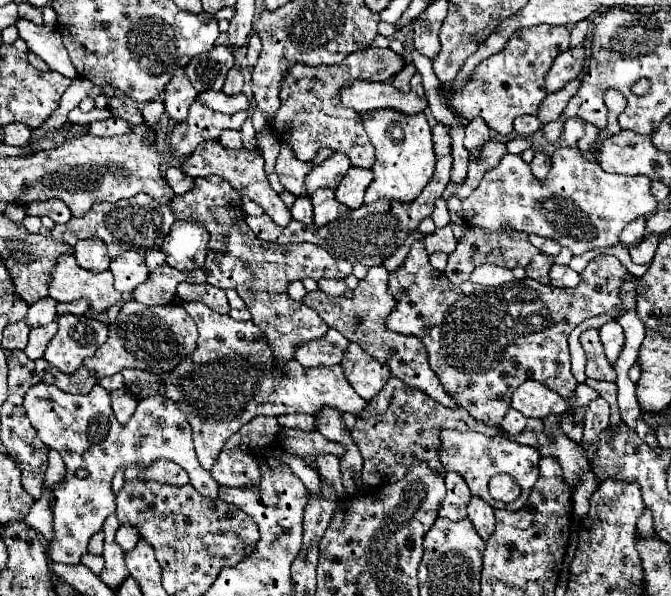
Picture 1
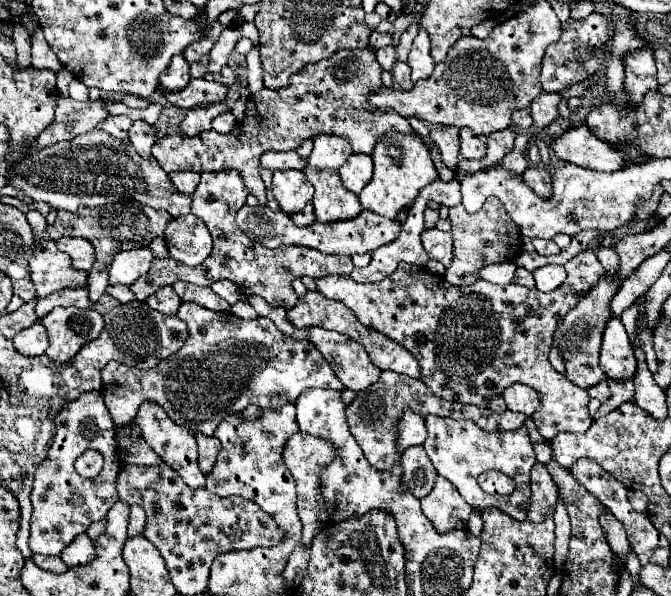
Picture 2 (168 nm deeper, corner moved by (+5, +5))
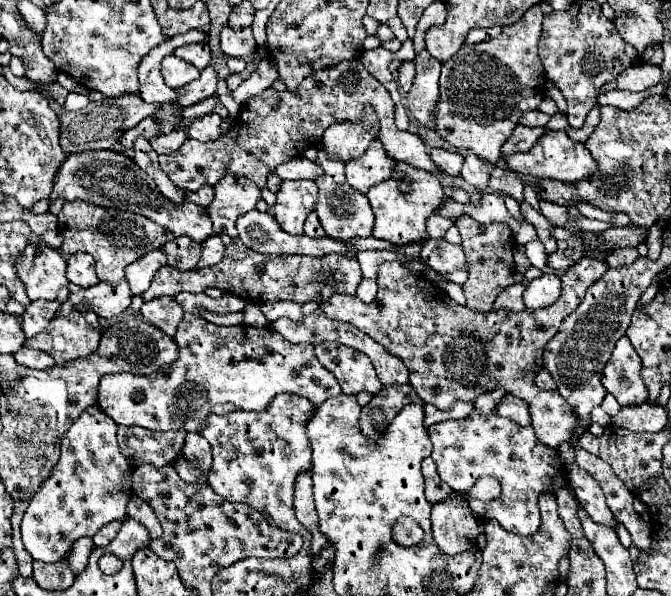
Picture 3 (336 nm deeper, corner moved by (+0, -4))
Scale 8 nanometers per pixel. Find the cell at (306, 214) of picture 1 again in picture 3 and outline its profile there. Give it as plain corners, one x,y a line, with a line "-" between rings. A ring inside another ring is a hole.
310,212
306,222
304,222
304,234
310,238
320,238
324,234
324,228
320,226
320,220
316,216
316,212

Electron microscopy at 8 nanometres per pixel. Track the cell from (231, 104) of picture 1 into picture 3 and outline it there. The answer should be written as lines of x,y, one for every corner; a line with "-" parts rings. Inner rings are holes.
198,30
178,34
178,36
172,36
166,44
160,44
158,48
154,48
146,58
142,58
142,62
138,66
142,100
152,102
152,104
170,104
170,106
174,106
176,104
174,98
178,98
178,90
164,84
164,78
160,74
160,62
166,54
172,54
176,50
176,46
206,42
208,38
210,38
208,32
198,32

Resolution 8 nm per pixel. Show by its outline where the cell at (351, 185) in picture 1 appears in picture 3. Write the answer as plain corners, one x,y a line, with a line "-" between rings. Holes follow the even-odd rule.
372,142
362,158
346,162
346,182
352,190
366,194
372,186
388,180
394,170
394,160
384,152
380,142

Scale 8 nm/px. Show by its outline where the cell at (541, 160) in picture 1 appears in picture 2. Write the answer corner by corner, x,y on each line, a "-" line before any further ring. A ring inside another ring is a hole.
529,167
523,173
523,181
541,197
541,199
549,199
553,195
551,189
551,175
547,169
543,167

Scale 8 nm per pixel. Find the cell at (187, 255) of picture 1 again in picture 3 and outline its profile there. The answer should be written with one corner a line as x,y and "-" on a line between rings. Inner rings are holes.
212,234
210,238
206,238
206,242
202,242
202,258
196,268
206,268
212,264
218,264
222,260
222,256
224,256
224,244
216,234

